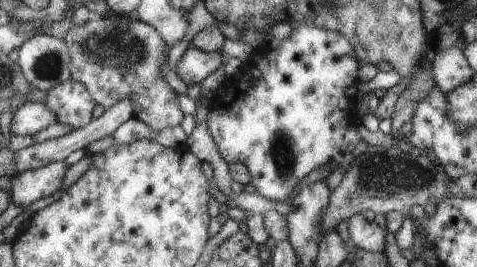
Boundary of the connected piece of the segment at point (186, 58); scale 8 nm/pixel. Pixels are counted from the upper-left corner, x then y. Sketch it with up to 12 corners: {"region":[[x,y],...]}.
{"region":[[190,46],[175,72],[183,83],[201,83],[221,64],[221,50]]}

